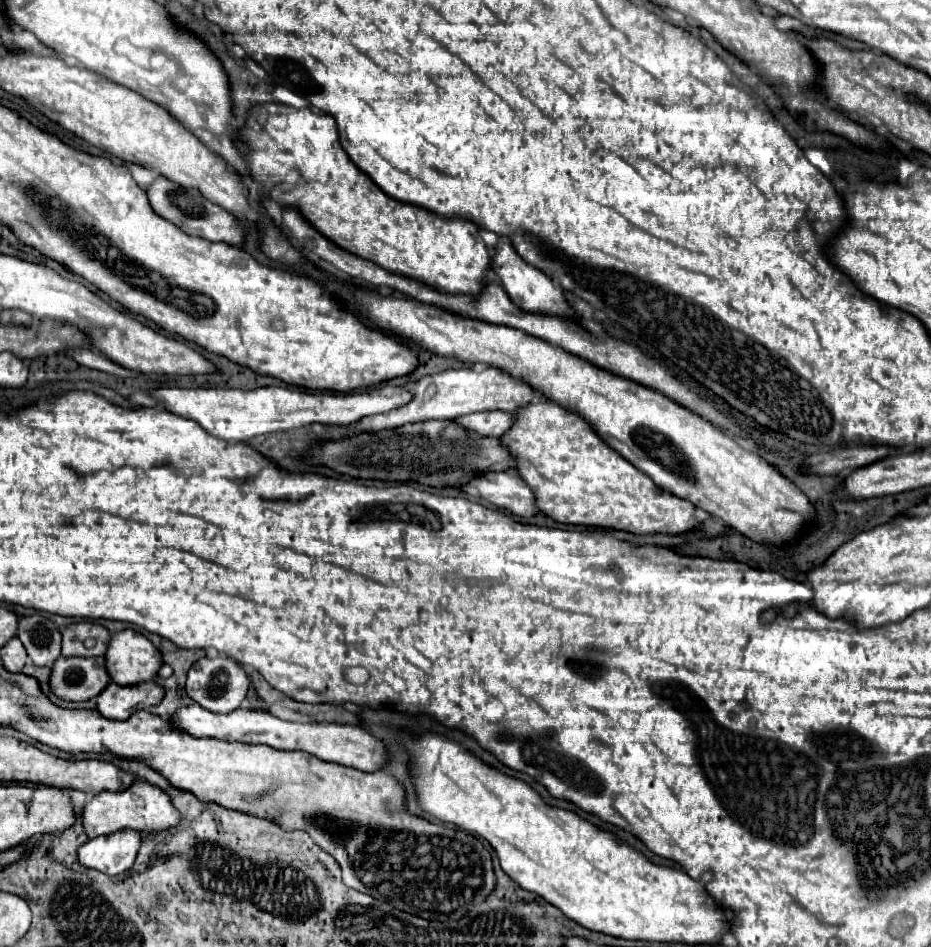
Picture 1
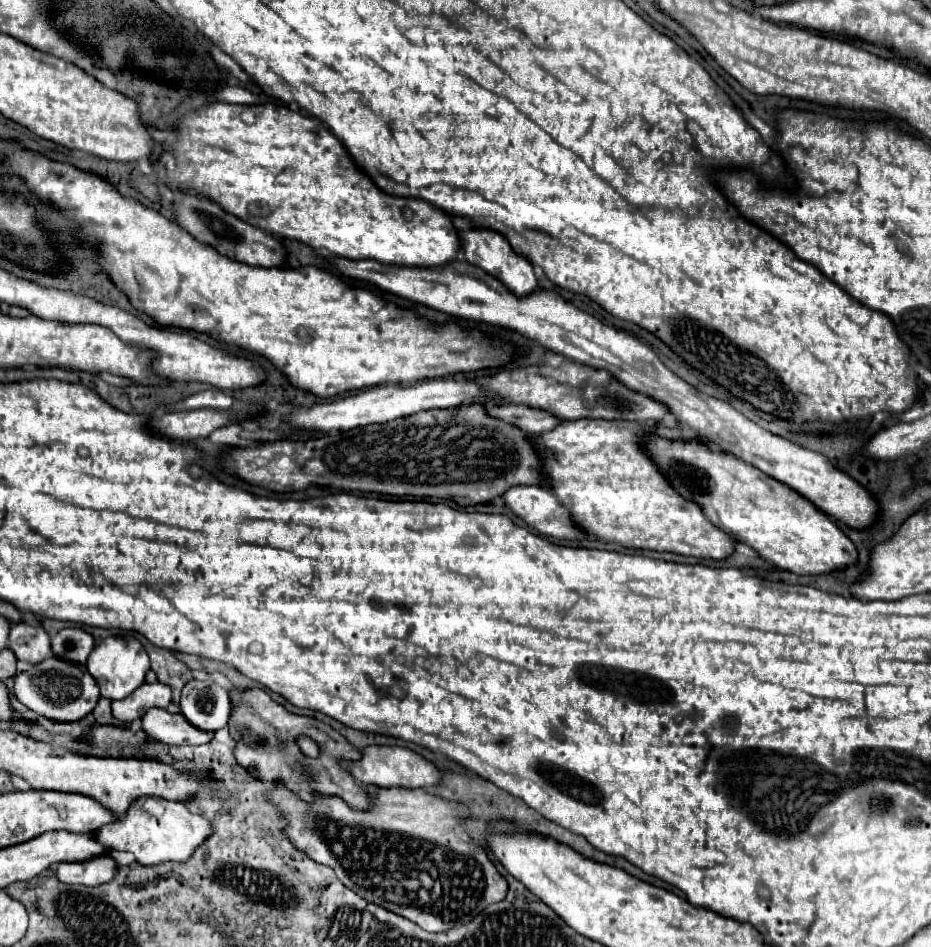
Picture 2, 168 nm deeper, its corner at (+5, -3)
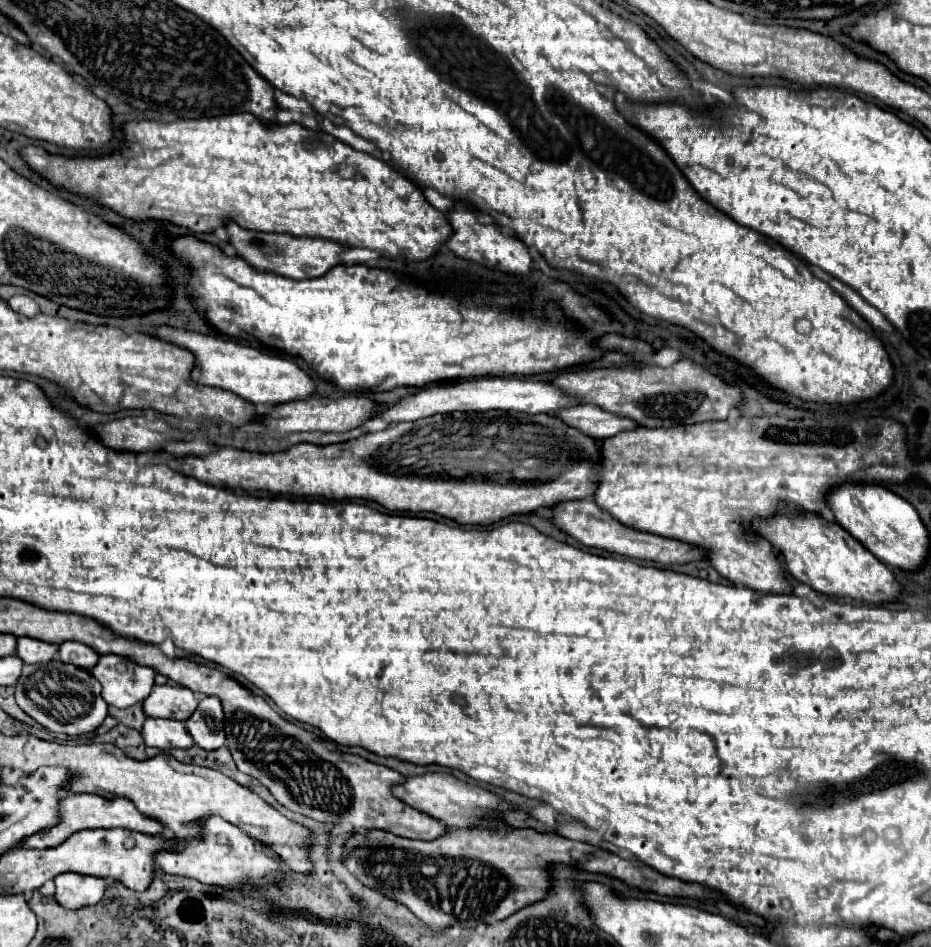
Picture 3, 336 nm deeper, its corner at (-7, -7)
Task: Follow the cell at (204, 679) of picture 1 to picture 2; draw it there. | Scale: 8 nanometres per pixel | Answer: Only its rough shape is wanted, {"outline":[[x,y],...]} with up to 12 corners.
{"outline":[[190,680],[180,710],[194,726],[228,724],[230,692],[212,680]]}

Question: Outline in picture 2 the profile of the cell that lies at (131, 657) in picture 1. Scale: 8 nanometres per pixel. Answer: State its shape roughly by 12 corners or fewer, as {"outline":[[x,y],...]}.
{"outline":[[134,636],[94,648],[86,668],[104,698],[144,684],[146,650]]}

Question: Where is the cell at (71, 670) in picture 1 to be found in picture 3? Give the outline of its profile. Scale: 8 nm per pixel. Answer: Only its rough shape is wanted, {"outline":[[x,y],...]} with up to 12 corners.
{"outline":[[52,660],[24,664],[16,704],[56,734],[108,716],[98,680]]}

